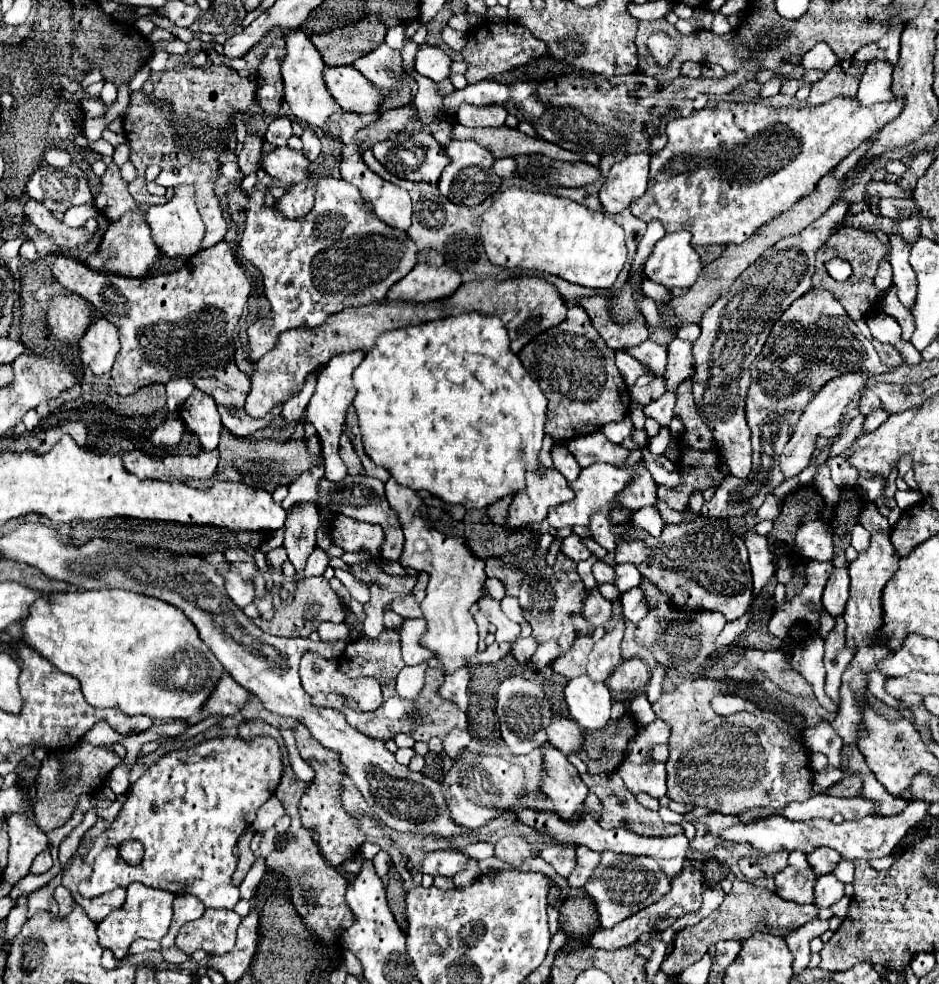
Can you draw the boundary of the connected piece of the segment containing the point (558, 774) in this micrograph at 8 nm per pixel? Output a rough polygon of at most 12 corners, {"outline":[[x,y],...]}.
{"outline":[[548,749],[542,793],[560,819],[586,813],[588,787],[558,749]]}

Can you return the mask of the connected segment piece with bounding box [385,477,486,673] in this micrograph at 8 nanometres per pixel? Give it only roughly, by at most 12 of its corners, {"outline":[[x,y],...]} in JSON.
{"outline":[[385,483],[406,537],[400,564],[430,573],[424,647],[446,673],[478,651],[470,607],[484,561],[418,515],[416,491]]}

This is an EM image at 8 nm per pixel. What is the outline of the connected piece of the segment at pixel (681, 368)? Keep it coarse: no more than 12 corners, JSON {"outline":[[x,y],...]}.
{"outline":[[674,337],[664,373],[668,389],[692,375],[692,343]]}

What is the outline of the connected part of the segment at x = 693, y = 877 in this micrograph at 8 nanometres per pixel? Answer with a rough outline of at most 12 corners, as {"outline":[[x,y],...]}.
{"outline":[[686,867],[670,891],[612,929],[586,937],[594,949],[632,945],[702,905],[702,871]]}

